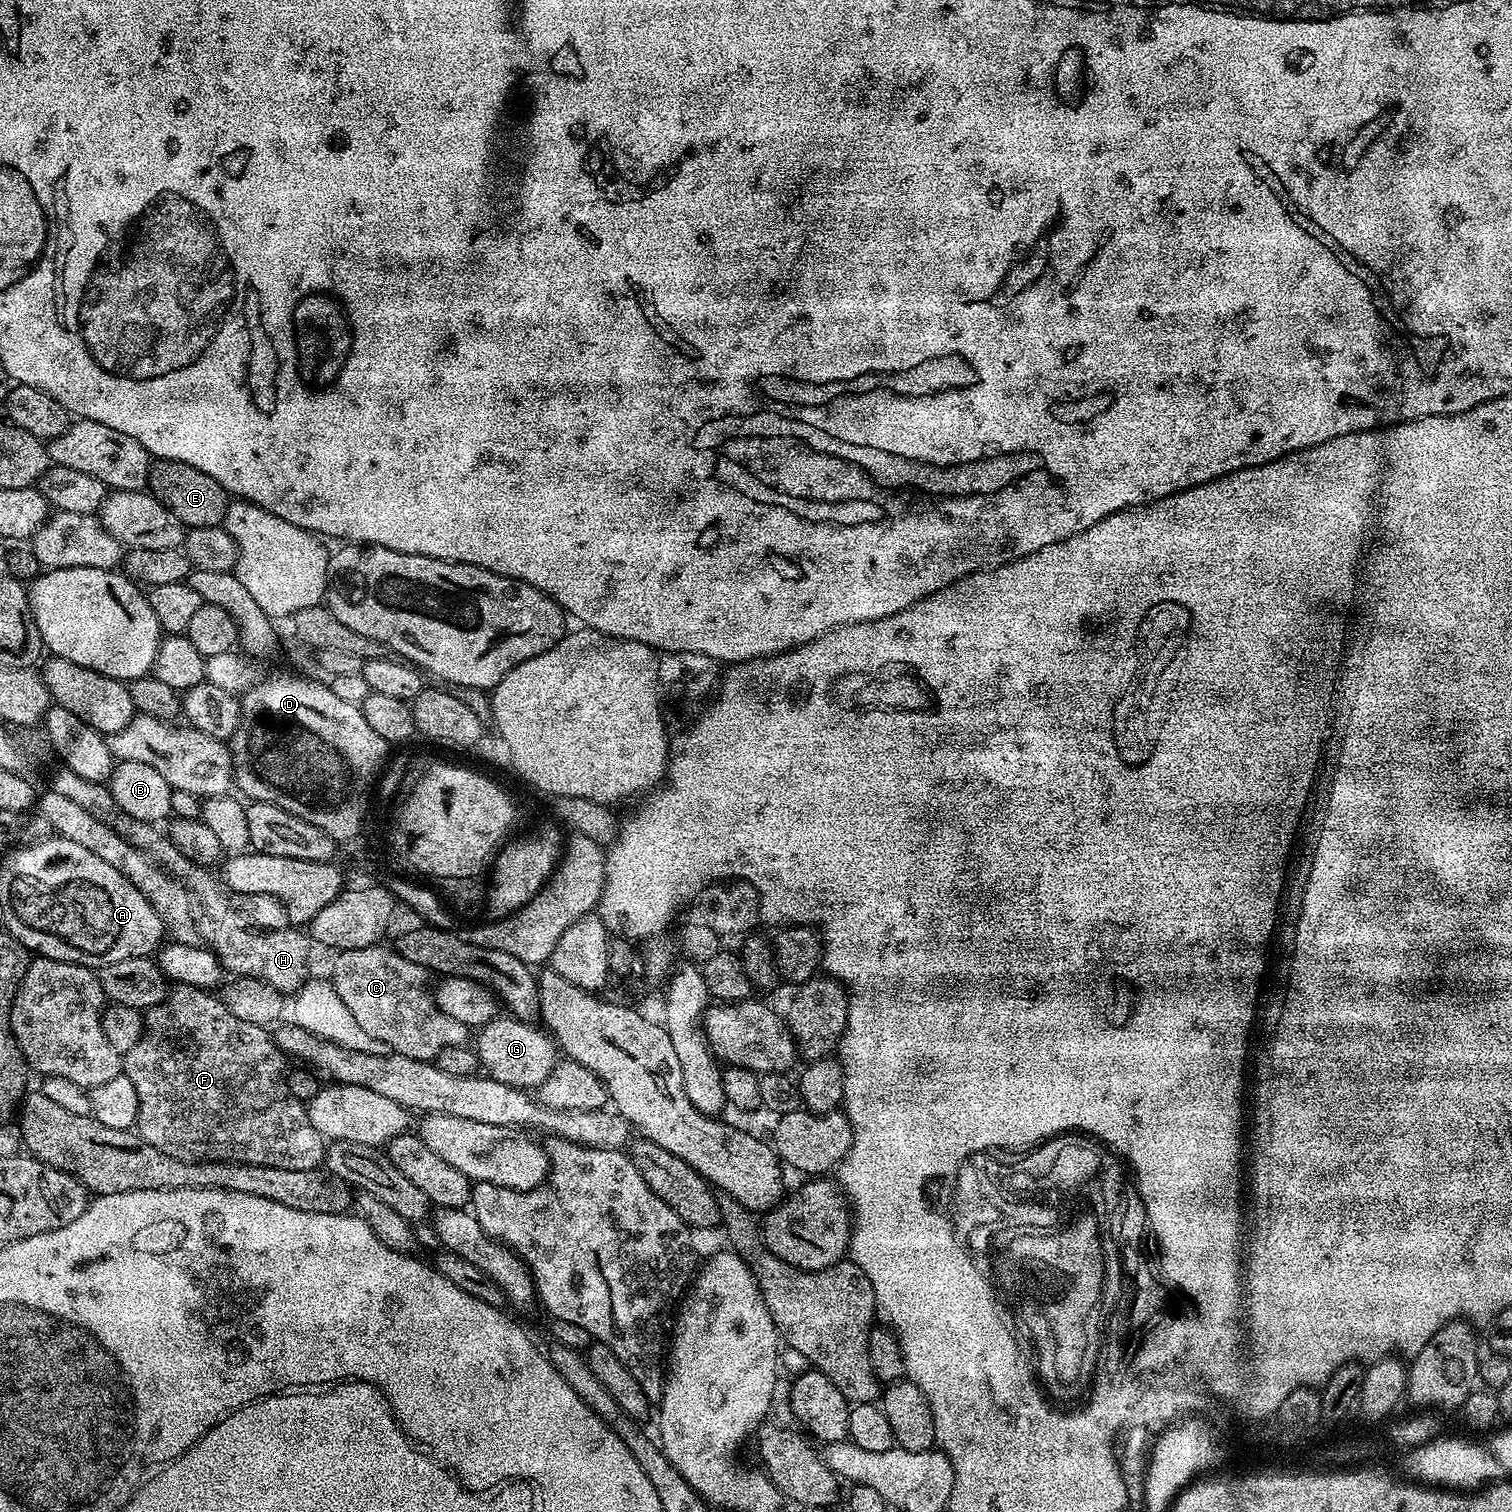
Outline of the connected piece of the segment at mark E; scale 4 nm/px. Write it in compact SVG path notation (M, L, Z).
M153 459L148 465L146 488L185 529L202 526L214 528L224 523L224 515L230 503L230 493L221 484L214 482L210 474L202 474L202 470L186 466L186 462Z

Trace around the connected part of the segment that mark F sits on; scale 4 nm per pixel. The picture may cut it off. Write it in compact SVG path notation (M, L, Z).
M176 984L164 997L164 1001L147 1009L144 1016L144 1036L135 1044L129 1052L122 1056L122 1074L134 1082L134 1090L138 1093L138 1118L134 1129L137 1136L141 1136L154 1150L162 1150L162 1154L170 1154L170 1158L185 1160L191 1164L202 1164L205 1160L227 1162L229 1164L249 1164L250 1166L274 1166L278 1170L310 1170L319 1168L324 1163L324 1149L326 1141L308 1117L305 1101L294 1098L290 1094L288 1074L289 1061L284 1051L276 1045L273 1033L262 1026L254 1026L250 1022L242 1022L235 1014L224 1005L223 999L212 997L211 991Z

